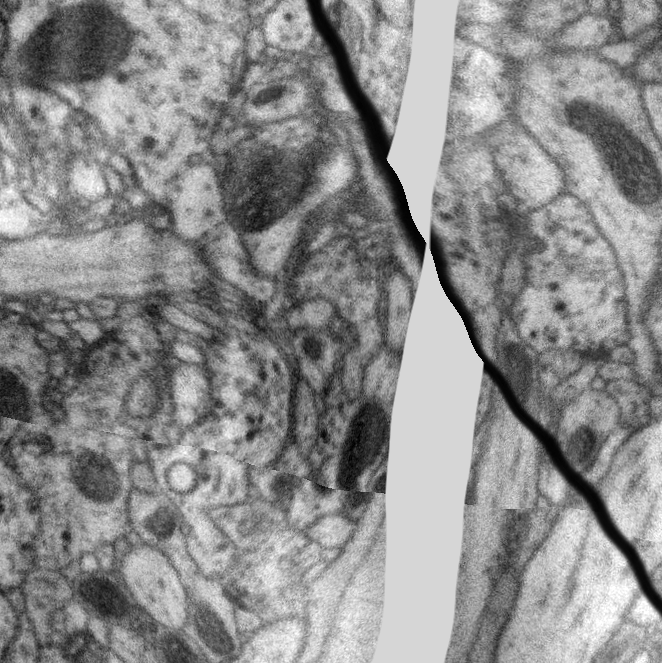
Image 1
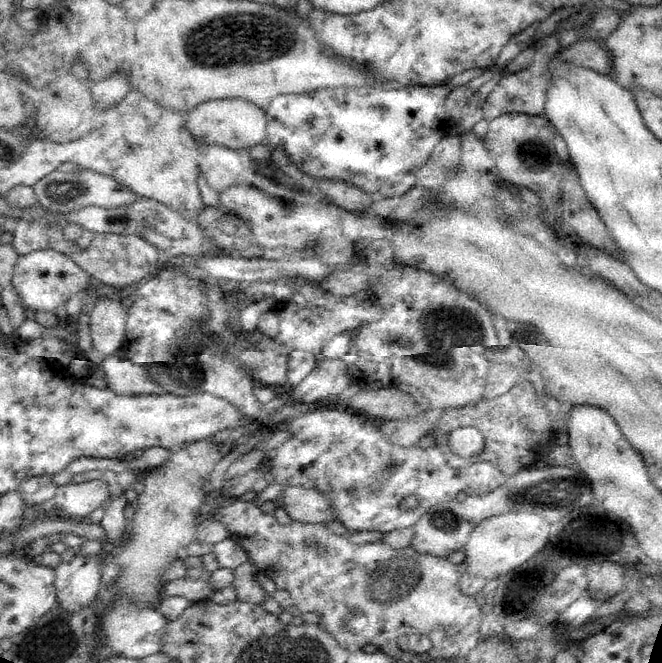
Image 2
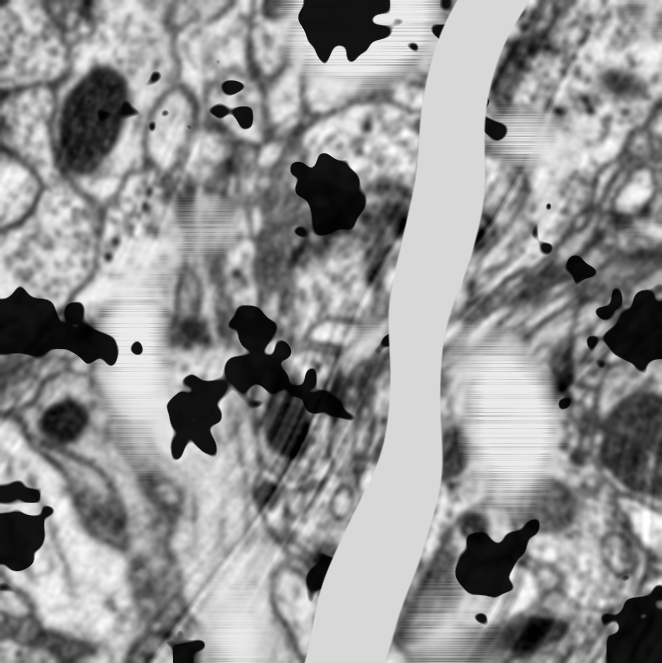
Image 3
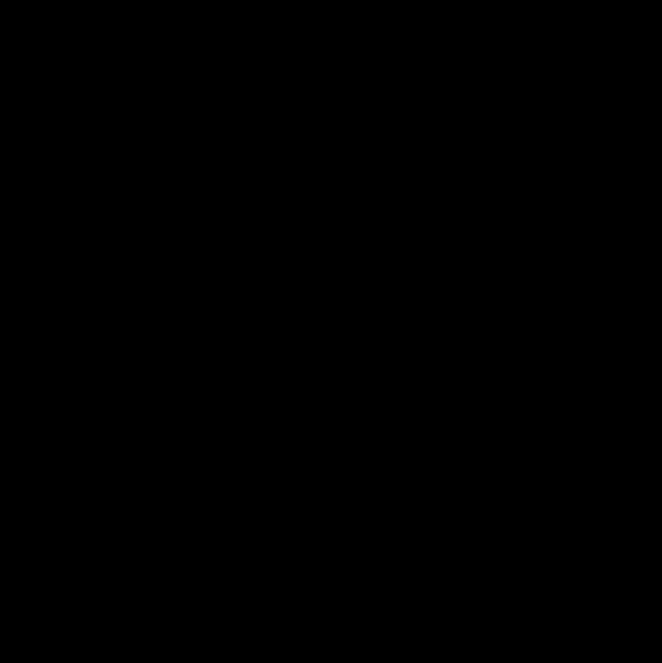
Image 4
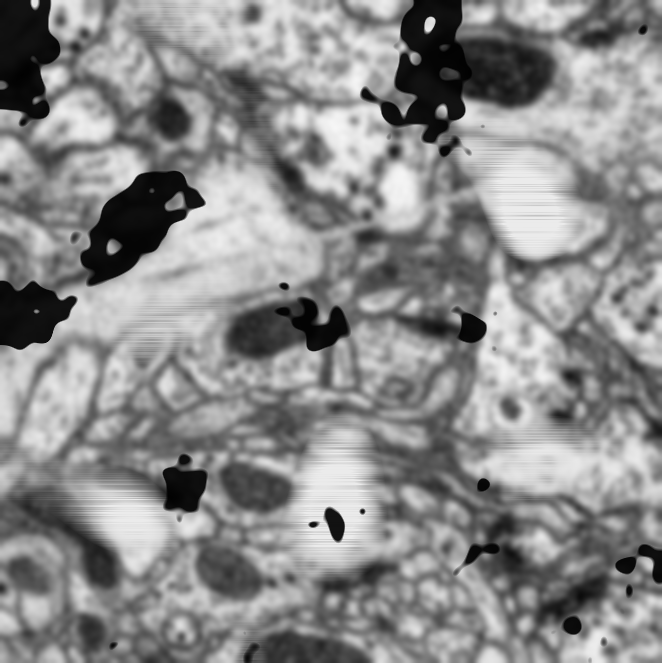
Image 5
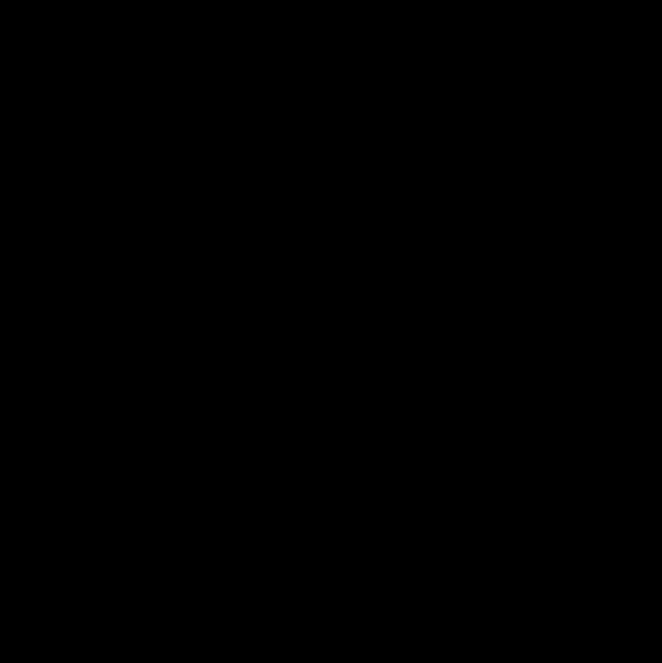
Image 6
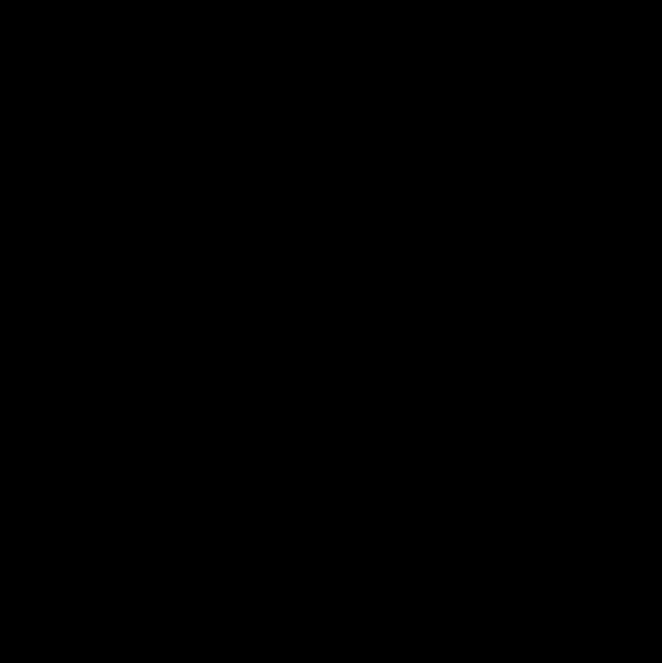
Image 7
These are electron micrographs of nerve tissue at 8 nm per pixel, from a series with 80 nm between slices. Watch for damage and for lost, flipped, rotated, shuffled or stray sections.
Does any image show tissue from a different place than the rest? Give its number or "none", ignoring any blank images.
none

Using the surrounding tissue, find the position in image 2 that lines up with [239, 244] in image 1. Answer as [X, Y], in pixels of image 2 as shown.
[210, 393]

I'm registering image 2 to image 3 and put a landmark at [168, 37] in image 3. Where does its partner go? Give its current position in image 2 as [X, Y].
[133, 94]

